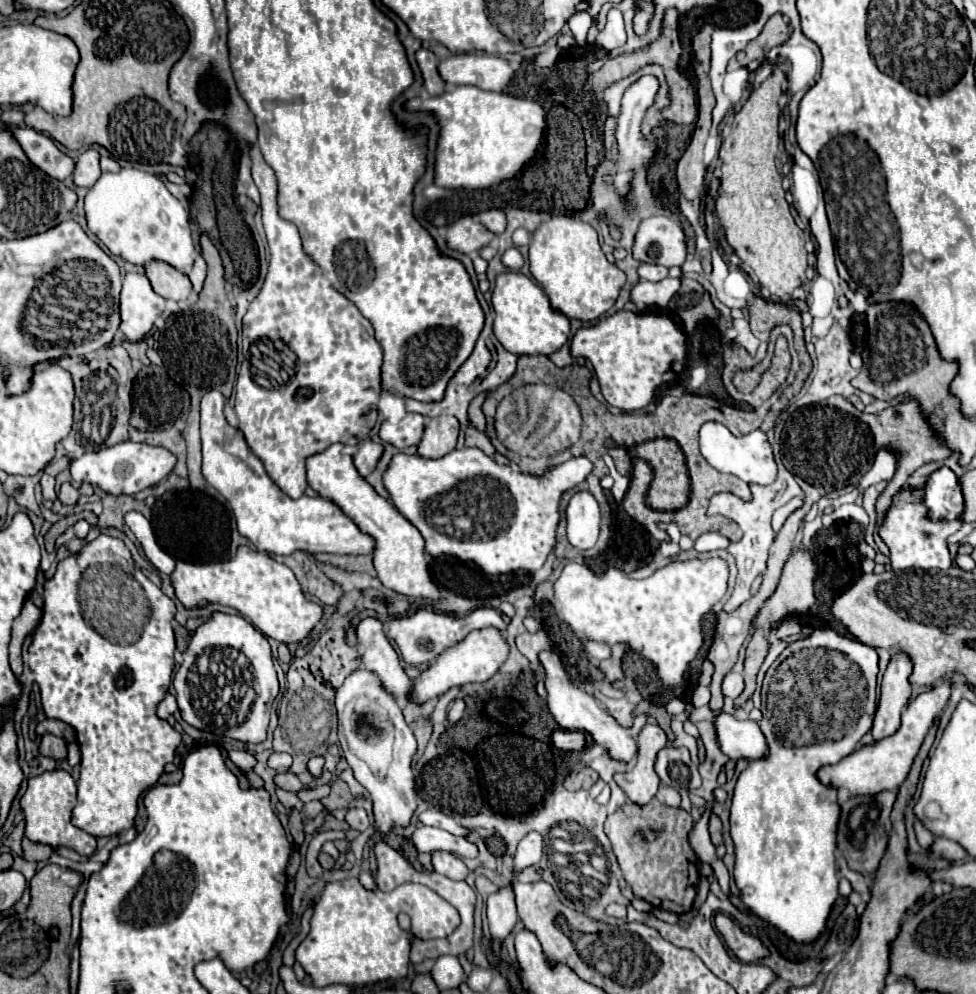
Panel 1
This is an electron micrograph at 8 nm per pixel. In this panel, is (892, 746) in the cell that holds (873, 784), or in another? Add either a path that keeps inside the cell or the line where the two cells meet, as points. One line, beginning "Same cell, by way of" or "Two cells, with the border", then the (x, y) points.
Same cell, by way of (882, 765)

